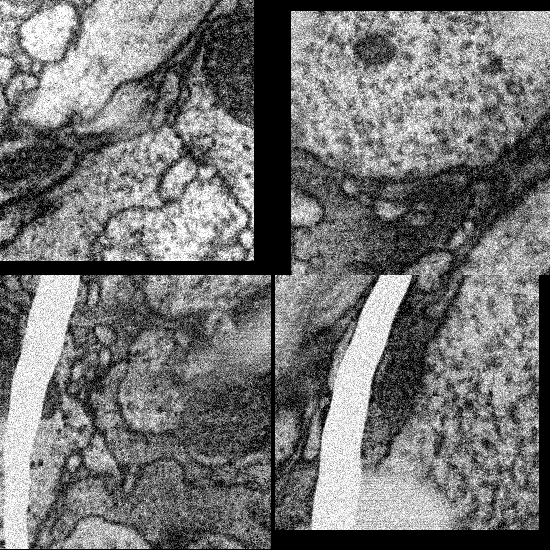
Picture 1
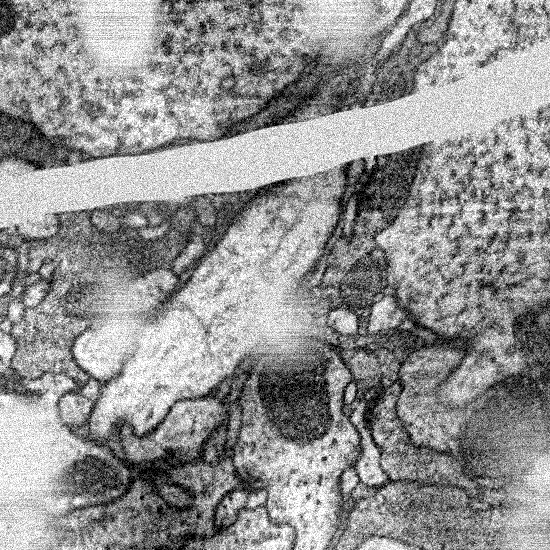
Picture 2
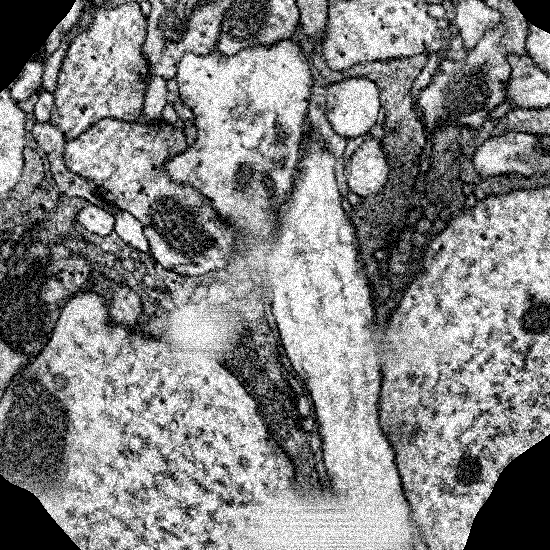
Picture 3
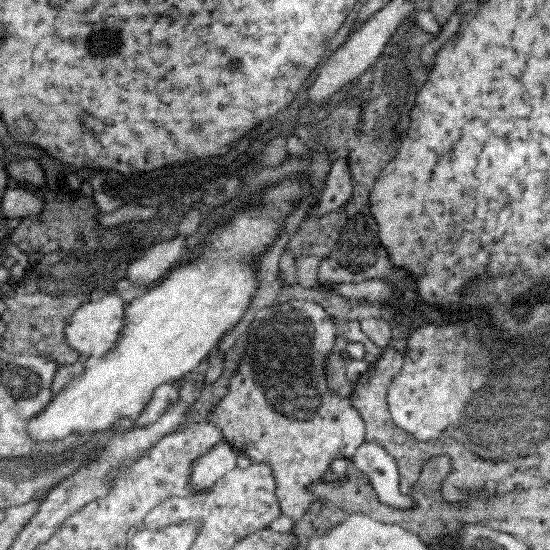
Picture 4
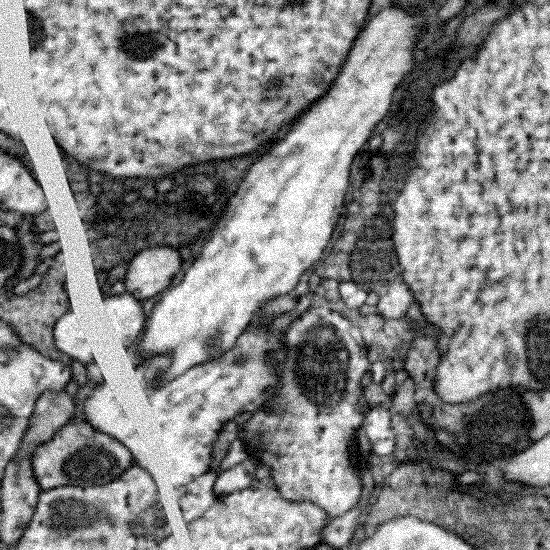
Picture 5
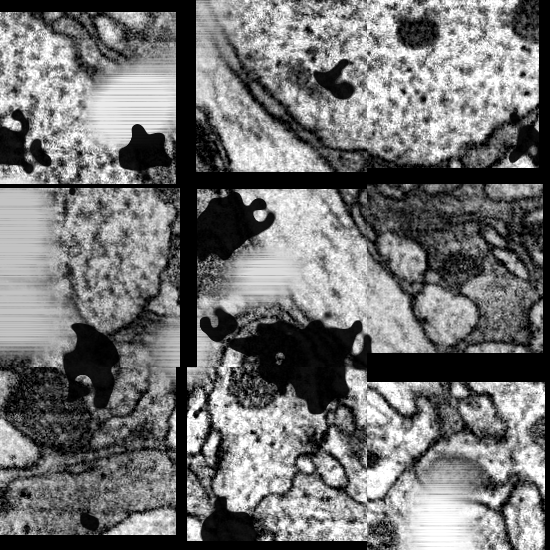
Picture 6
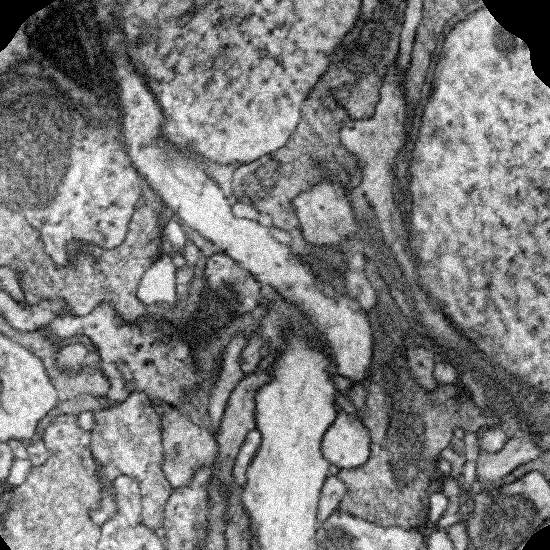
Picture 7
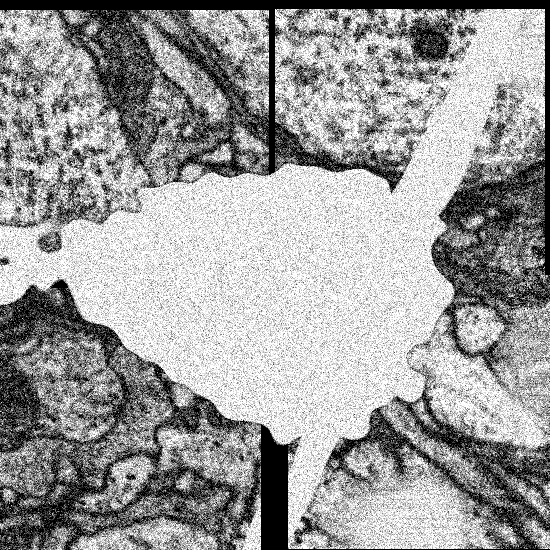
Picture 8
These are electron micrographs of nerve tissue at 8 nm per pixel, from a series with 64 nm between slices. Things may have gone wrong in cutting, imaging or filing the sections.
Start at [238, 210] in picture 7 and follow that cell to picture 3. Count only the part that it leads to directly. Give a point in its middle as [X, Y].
[218, 292]

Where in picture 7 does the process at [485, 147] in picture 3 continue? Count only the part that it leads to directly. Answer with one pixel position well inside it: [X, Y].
[492, 440]

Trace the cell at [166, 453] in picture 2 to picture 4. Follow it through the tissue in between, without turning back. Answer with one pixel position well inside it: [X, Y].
[166, 394]

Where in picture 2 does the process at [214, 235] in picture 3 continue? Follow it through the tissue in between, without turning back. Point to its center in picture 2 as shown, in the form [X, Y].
[292, 439]

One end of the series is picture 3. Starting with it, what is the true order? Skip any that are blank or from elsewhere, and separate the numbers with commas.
3, 5, 6, 2, 1, 4, 8, 7

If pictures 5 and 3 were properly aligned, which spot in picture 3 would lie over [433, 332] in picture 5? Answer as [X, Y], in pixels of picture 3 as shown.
[133, 339]

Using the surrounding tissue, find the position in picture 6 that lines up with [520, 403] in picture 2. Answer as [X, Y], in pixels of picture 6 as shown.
[24, 378]

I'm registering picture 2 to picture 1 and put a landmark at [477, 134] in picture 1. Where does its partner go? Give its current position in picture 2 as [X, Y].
[202, 106]

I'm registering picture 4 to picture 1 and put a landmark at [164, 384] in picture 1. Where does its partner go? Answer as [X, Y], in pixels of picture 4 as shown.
[441, 385]

